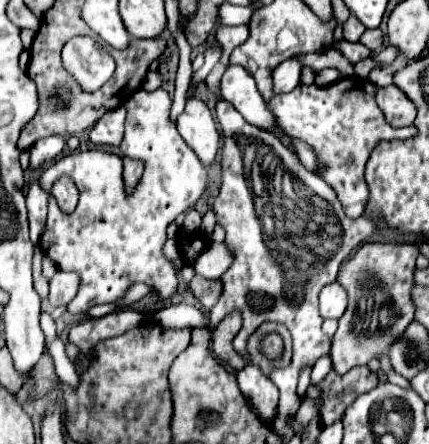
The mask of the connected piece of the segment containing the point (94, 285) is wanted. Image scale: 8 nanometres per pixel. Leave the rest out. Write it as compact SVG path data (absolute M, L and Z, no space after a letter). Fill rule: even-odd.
M158 88L154 92L146 90L136 90L128 100L126 100L126 134L122 140L122 152L130 156L132 160L144 162L144 174L140 184L136 186L132 196L126 196L122 190L122 160L116 154L102 152L102 150L80 150L72 152L64 158L58 158L54 162L48 162L40 174L40 186L50 192L52 184L60 176L70 176L78 190L80 190L80 202L74 214L62 214L56 200L48 200L48 222L46 230L40 238L40 248L42 252L56 262L60 270L66 272L76 272L80 278L80 288L76 298L68 304L70 314L84 314L96 304L106 304L118 300L126 288L134 282L146 282L150 284L162 300L170 300L176 294L178 288L178 278L174 266L162 256L162 244L166 240L166 226L176 220L182 212L192 208L202 194L206 192L208 184L208 170L206 166L198 160L198 156L186 146L182 136L176 130L176 124L170 120L170 108L172 108L172 98L164 88Z

